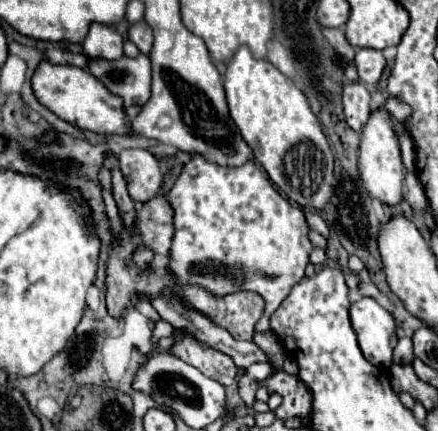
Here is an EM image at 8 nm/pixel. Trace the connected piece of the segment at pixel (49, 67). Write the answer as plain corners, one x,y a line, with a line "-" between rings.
42,59
32,75
32,89
44,107
80,129
106,135
124,135
130,129
122,101
116,95
110,95
110,91
106,91
106,87
102,87
102,83
98,83
98,79
94,79
86,69

